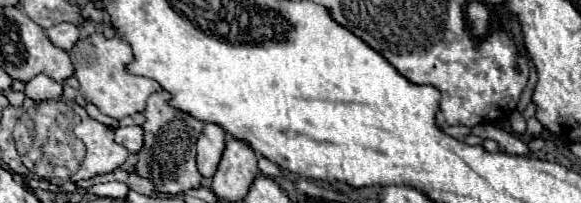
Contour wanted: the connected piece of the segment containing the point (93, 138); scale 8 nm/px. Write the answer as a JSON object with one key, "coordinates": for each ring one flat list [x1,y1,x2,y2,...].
{"coordinates":[[82,107,78,109,78,115,82,121,78,129,74,129,74,135,86,145,86,159,78,171,78,177,92,179,96,175,112,173,114,169,122,167,128,161,130,153,114,141,114,131,88,117]]}

